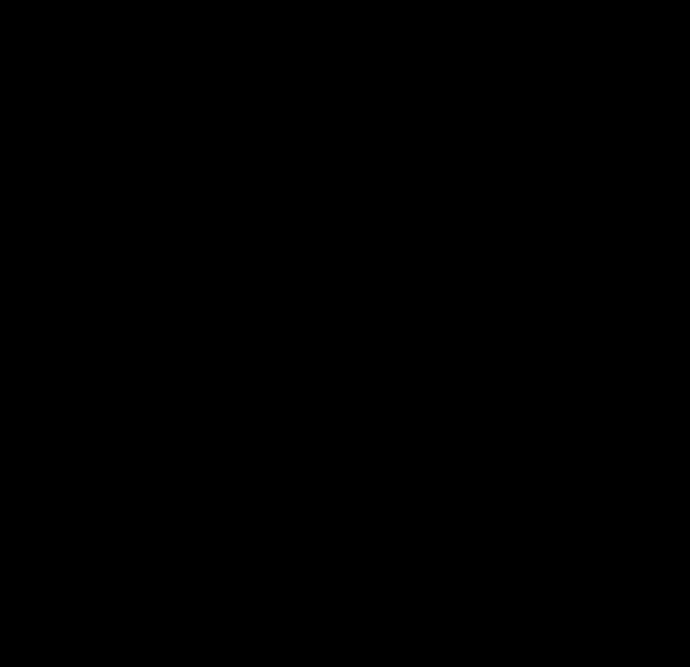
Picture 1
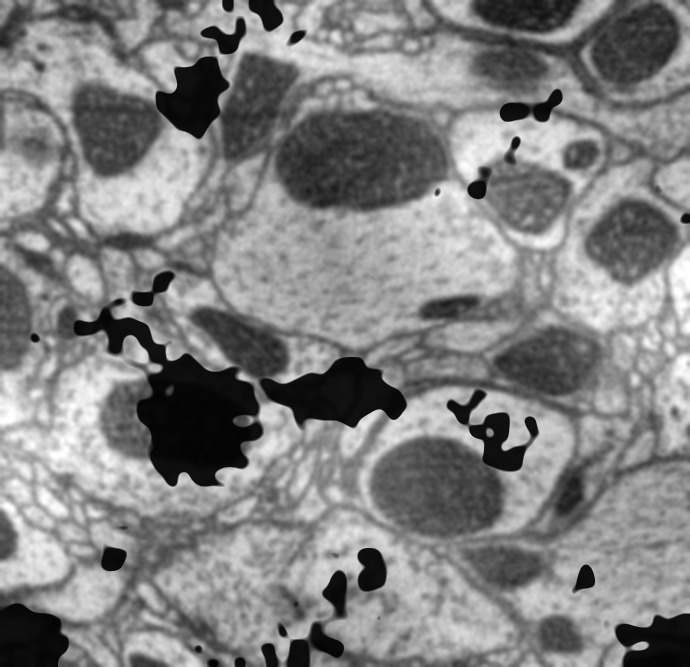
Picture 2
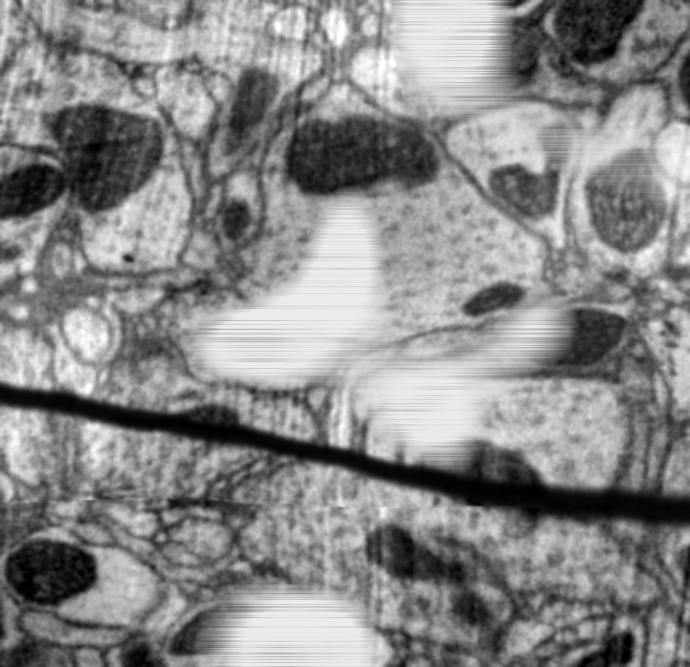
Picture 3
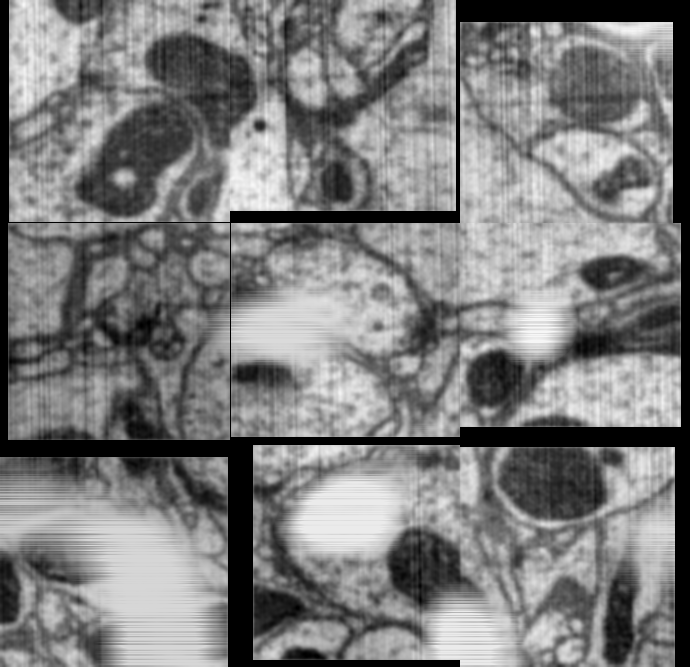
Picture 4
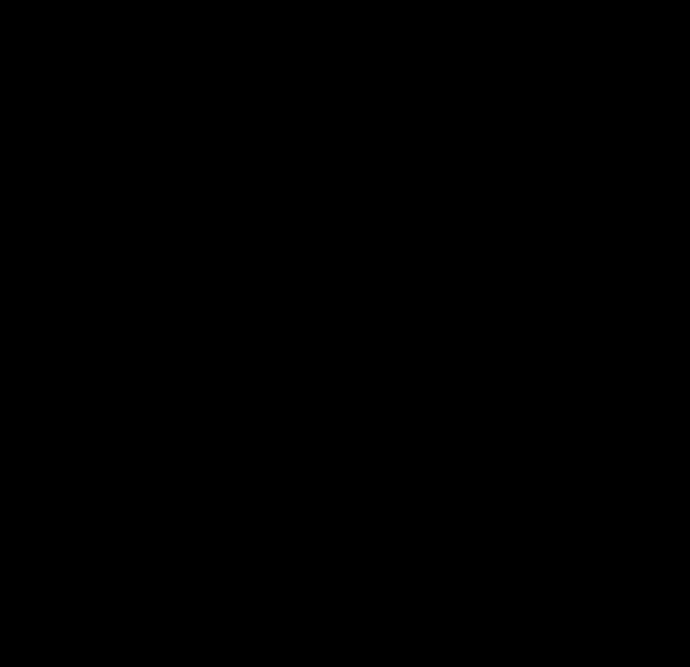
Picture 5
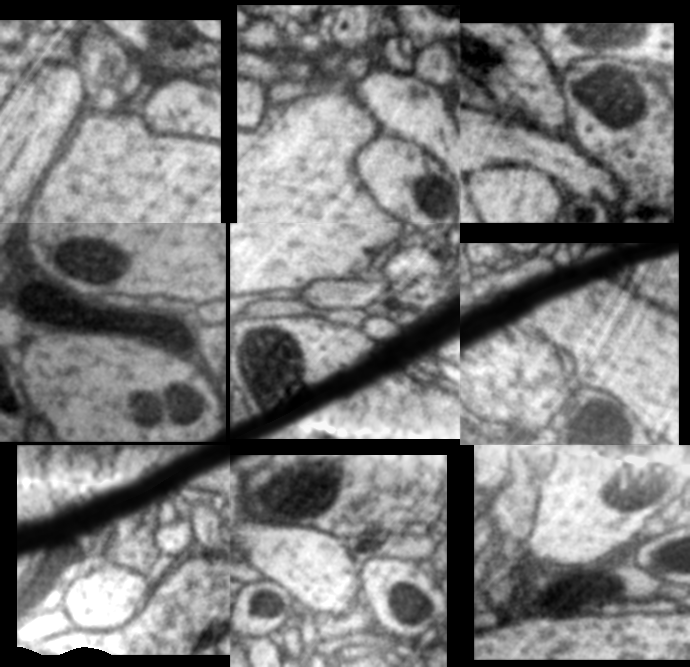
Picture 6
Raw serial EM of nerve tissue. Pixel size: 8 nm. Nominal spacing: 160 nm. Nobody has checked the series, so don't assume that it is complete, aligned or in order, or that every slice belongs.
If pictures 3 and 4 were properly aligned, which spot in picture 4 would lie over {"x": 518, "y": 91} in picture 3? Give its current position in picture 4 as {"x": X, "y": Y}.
{"x": 619, "y": 117}

